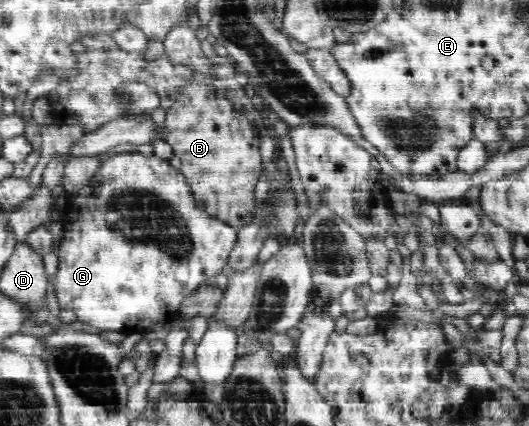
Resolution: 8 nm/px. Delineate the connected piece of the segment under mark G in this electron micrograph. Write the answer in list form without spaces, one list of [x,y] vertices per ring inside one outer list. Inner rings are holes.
[[[139,152],[118,153],[108,160],[102,161],[94,176],[81,187],[78,187],[76,192],[73,192],[66,209],[66,217],[61,220],[61,224],[63,225],[64,237],[58,246],[59,263],[54,280],[59,307],[61,310],[72,310],[80,322],[86,322],[86,324],[90,324],[90,326],[94,326],[101,331],[121,331],[126,337],[134,334],[134,332],[144,333],[155,324],[172,324],[178,317],[182,302],[192,292],[196,292],[204,282],[208,281],[208,278],[220,274],[222,268],[228,264],[230,252],[237,241],[238,231],[228,223],[222,223],[210,216],[202,206],[196,204],[195,196],[190,192],[185,176],[179,168],[174,170],[174,165],[170,164],[168,159],[156,158],[154,154],[148,158],[148,156]]]

